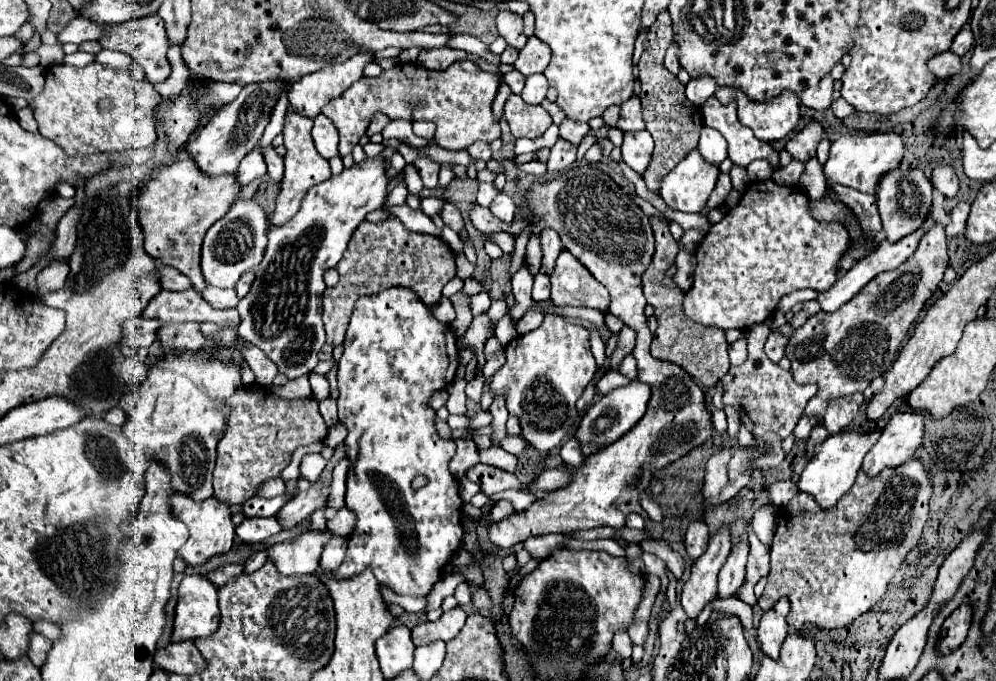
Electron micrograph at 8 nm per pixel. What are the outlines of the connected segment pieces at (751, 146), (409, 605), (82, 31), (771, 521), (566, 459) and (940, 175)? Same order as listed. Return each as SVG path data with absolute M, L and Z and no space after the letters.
M713 95L705 101L701 113L703 113L703 123L707 127L717 129L727 139L729 159L735 165L749 165L755 159L767 159L773 165L773 169L779 169L777 167L779 153L773 151L773 147L767 145L765 141L761 143L751 133L751 129L739 123L735 101L731 101L729 105L721 105L721 101Z
M385 591L385 601L389 601L389 603L399 603L405 611L409 611L409 613L421 613L421 611L425 611L427 609L427 599L423 597L421 601L415 601L415 599L411 599L411 597L395 597L393 593L387 593Z
M75 17L73 21L67 23L67 27L57 35L59 43L83 43L89 39L99 39L101 37L101 29L97 25L93 25L91 21L83 19L83 17Z
M761 507L757 509L753 515L753 531L757 533L759 541L765 543L767 547L772 545L773 536L775 533L775 507Z
M571 437L571 439L561 447L561 459L563 459L563 463L569 463L569 465L579 465L579 463L583 463L585 455L581 453L579 441L577 441L575 437Z
M935 167L931 181L939 193L945 197L955 197L959 191L959 179L951 167Z

